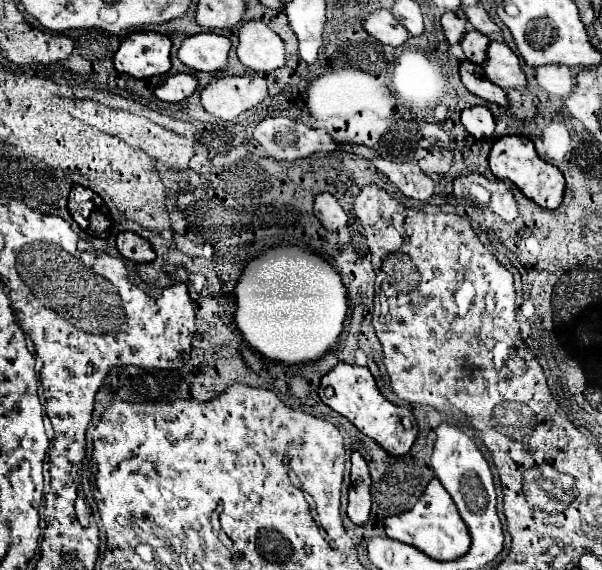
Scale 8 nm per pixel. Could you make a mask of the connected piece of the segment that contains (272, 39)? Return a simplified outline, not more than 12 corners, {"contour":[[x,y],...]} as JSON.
{"contour":[[264,22],[238,30],[238,60],[256,72],[282,68],[286,48]]}

